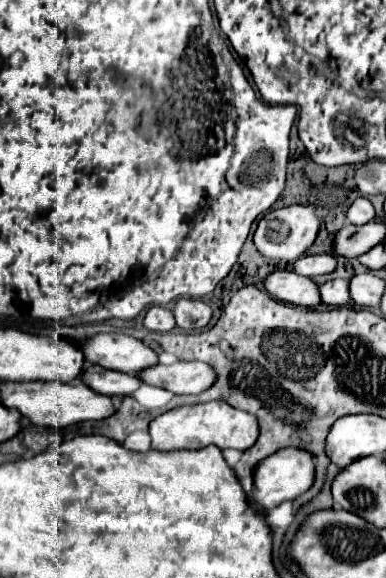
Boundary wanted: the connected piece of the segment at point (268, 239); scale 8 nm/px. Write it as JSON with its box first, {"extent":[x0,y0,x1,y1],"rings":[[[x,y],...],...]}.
{"extent":[255,205,321,263],"rings":[[[291,205],[283,209],[273,209],[265,213],[265,217],[259,221],[257,231],[255,231],[255,247],[259,249],[261,255],[269,259],[281,259],[285,263],[297,261],[317,239],[317,233],[321,229],[321,223],[313,209],[303,207],[303,205]]]}

